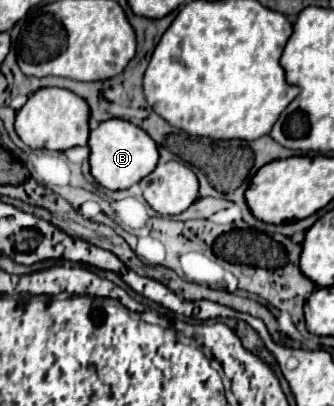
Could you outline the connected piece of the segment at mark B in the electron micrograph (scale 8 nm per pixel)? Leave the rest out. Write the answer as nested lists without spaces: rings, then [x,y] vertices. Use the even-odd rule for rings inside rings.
[[[108,119],[90,133],[90,167],[94,179],[106,189],[128,189],[156,169],[158,147],[154,139],[140,127],[124,119]]]

